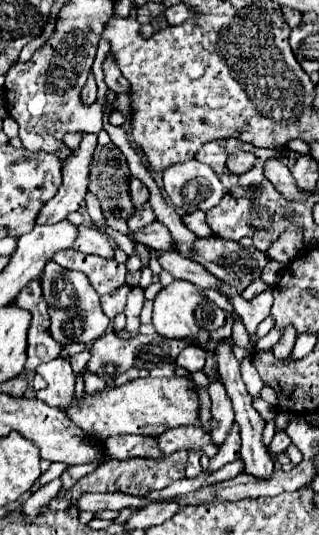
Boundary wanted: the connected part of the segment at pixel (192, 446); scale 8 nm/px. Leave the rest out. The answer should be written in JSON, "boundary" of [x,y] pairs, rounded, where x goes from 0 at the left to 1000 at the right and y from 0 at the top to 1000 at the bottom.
{"boundary":[[[558,796],[552,804],[520,804],[514,811],[502,811],[495,830],[514,849],[545,849],[558,841],[621,841],[661,858],[683,845],[683,834],[658,822],[658,811],[627,796]]]}

